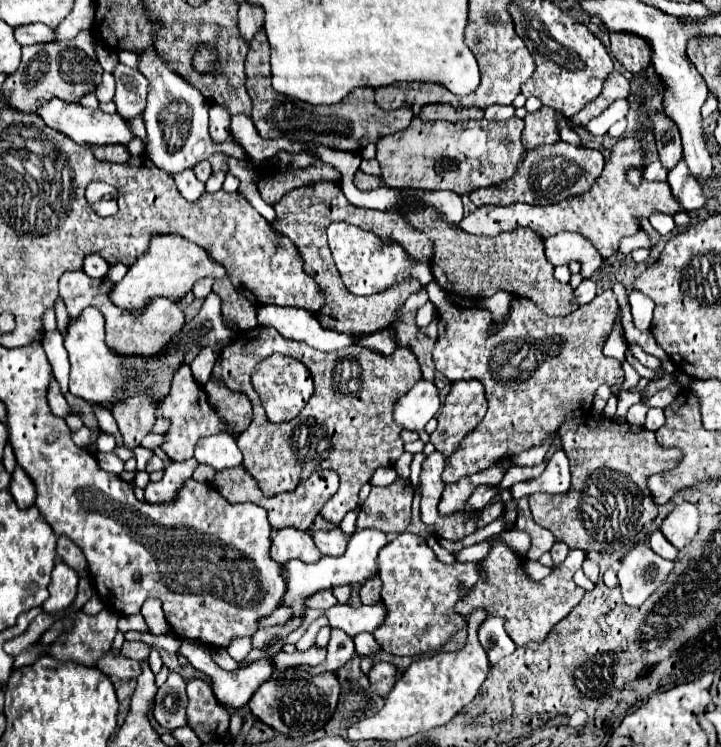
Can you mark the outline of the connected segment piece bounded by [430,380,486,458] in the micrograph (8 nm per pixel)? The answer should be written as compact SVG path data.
M480 380L452 382L444 406L438 412L438 428L430 434L432 444L446 458L458 448L460 440L472 432L486 414L484 386Z

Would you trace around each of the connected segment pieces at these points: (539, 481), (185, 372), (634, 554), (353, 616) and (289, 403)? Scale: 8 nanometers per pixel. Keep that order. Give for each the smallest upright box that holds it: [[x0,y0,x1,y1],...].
[[512,450,570,498],[156,362,230,460],[618,542,672,606],[284,602,386,644],[252,354,314,422]]

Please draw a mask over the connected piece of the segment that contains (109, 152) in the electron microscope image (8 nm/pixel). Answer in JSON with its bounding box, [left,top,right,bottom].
[90,144,130,162]

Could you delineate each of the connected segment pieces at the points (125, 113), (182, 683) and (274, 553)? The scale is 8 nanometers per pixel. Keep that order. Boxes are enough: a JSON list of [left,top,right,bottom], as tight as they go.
[[112,64,148,118],[154,672,186,730],[270,526,322,564]]

